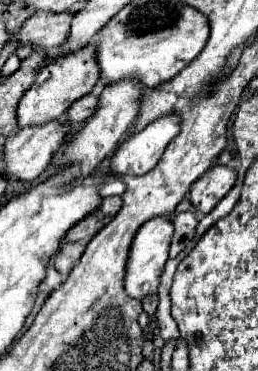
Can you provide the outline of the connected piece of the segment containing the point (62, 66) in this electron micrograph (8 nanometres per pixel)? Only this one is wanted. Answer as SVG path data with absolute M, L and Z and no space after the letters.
M89 42L87 48L77 50L75 54L63 54L55 58L55 62L49 62L41 70L41 74L47 74L47 80L35 82L19 102L19 108L17 108L19 128L45 124L49 120L61 118L75 100L79 100L81 96L93 90L93 86L99 82L99 66L95 66L95 42Z

